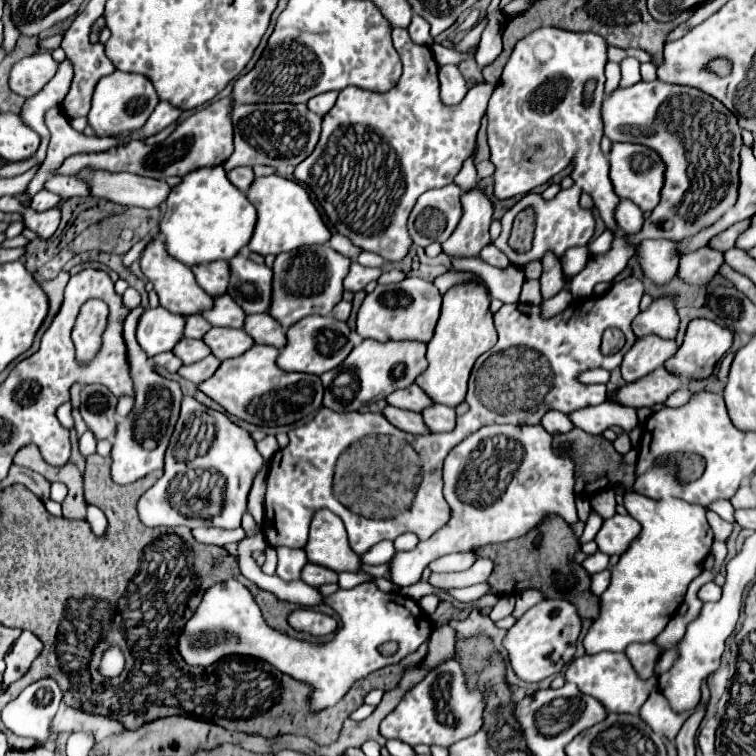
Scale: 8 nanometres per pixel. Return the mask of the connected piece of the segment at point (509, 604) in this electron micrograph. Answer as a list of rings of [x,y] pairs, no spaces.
[[[501,596],[499,602],[495,604],[495,608],[491,610],[489,618],[491,618],[493,622],[497,622],[497,620],[509,616],[509,614],[513,612],[513,606],[515,606],[515,596]]]

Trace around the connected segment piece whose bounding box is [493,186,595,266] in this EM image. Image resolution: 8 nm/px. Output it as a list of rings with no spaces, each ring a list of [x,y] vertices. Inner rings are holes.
[[[571,186],[567,190],[561,190],[553,200],[545,202],[539,194],[527,194],[523,196],[503,218],[501,218],[501,224],[503,224],[503,230],[499,234],[499,238],[493,242],[501,252],[507,254],[507,258],[511,260],[511,264],[515,266],[525,266],[529,260],[541,260],[543,254],[547,250],[553,250],[557,256],[561,256],[567,248],[573,248],[573,246],[587,246],[591,236],[593,236],[593,230],[595,230],[595,220],[593,220],[593,214],[591,210],[583,210],[579,206],[579,196],[581,196],[581,188],[579,186]],[[525,208],[533,208],[535,212],[535,238],[533,238],[533,248],[531,252],[525,252],[525,254],[519,254],[515,252],[513,248],[507,248],[507,240],[509,240],[509,234],[511,234],[511,226],[513,226],[513,220],[515,216],[525,210]]]

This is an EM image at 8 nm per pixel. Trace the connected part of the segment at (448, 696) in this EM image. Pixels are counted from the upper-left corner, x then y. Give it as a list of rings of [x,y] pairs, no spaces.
[[[449,660],[427,674],[425,682],[419,682],[405,694],[401,704],[381,722],[381,736],[401,740],[409,746],[439,744],[451,746],[467,736],[473,736],[483,726],[485,696],[477,688],[469,688],[463,668],[457,660]]]

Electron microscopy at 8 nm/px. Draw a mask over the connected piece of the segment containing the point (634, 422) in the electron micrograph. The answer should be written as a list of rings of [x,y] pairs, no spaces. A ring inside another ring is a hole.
[[[603,402],[597,406],[585,406],[581,410],[575,410],[569,414],[569,420],[573,426],[585,430],[587,434],[601,434],[609,426],[619,426],[625,432],[631,432],[639,426],[635,408],[619,406],[613,402]]]

